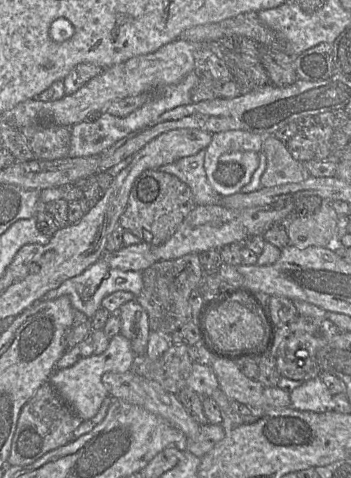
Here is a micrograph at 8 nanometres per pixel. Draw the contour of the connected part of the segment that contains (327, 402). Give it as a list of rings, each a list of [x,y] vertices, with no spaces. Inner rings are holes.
[[[319,378],[304,381],[290,392],[291,407],[300,411],[325,413],[334,411],[334,395]]]

